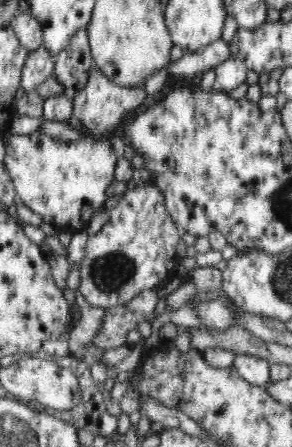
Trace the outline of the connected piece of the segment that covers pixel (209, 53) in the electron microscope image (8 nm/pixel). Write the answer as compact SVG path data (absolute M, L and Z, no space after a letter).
M219 39L195 53L184 56L167 68L167 76L173 79L200 78L208 70L215 70L221 62L228 60L231 54L229 42Z

